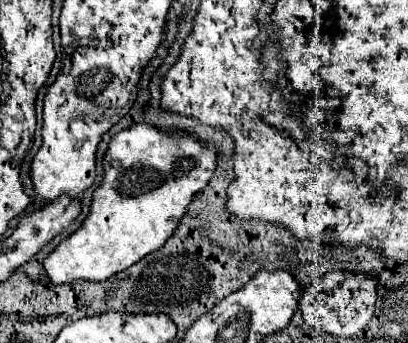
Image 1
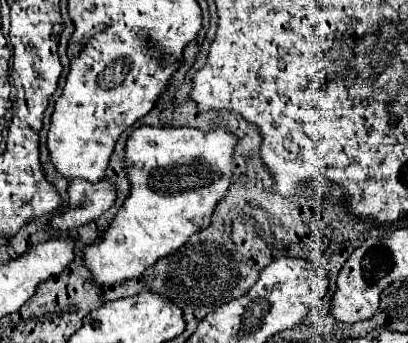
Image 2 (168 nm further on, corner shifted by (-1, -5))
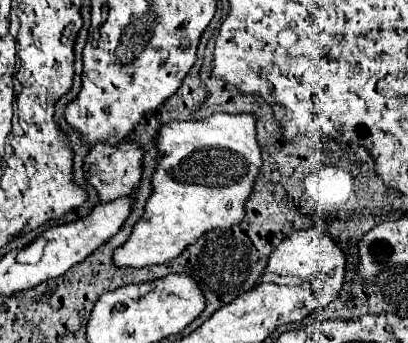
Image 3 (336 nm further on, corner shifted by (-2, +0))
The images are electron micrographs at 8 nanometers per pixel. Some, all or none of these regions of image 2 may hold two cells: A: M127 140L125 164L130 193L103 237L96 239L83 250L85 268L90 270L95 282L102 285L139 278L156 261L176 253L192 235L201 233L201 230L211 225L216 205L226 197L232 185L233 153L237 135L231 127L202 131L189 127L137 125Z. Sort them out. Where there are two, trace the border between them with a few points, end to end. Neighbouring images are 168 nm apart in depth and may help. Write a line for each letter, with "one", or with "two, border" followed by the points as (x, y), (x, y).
A: one

